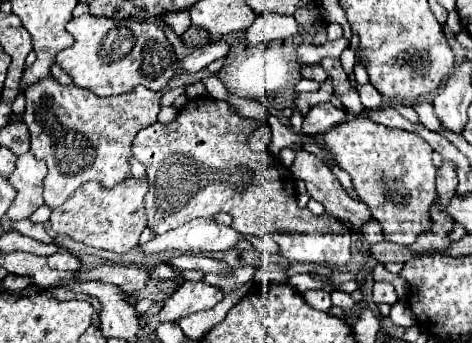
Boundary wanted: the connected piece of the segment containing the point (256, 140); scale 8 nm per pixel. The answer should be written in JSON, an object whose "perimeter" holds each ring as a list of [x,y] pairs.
{"perimeter":[[[263,124],[263,130],[255,130],[253,136],[249,138],[249,146],[251,146],[251,150],[263,152],[269,148],[269,144],[271,144],[271,128],[267,124]]]}

